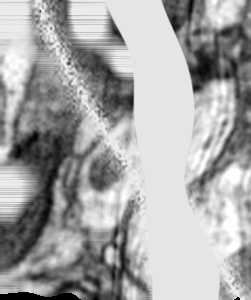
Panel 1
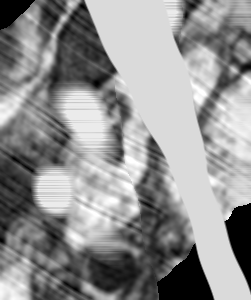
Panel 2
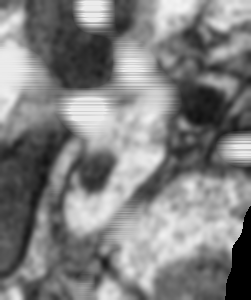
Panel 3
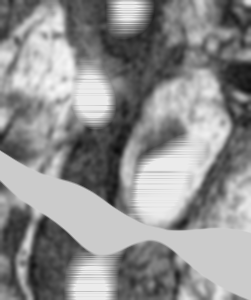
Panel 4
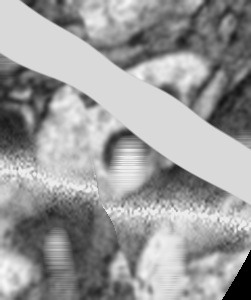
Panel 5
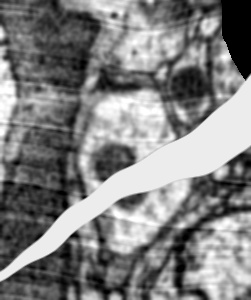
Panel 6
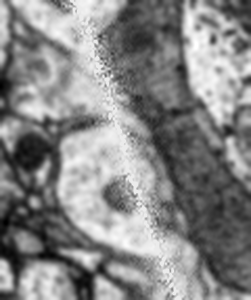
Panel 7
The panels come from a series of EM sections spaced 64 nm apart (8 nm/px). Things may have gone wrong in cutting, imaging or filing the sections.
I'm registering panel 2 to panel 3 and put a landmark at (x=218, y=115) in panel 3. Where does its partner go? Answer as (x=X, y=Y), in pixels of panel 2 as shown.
(x=132, y=276)

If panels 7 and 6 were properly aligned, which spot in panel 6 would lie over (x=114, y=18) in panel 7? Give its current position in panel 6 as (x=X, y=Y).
(x=60, y=8)

